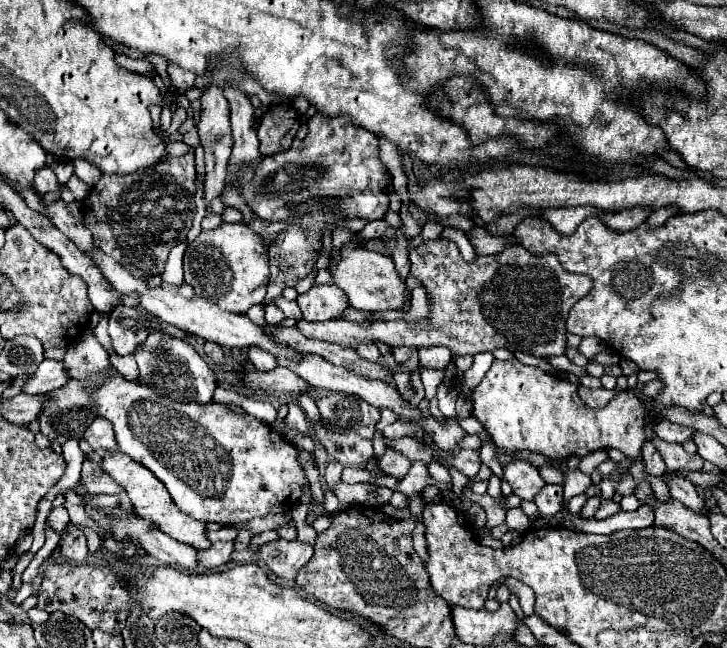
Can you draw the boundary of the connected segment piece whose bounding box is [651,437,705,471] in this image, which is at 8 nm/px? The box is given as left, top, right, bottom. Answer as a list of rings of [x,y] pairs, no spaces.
[[[651,437],[651,443],[657,447],[657,453],[663,457],[669,471],[677,471],[677,469],[701,471],[703,469],[705,461],[699,455],[689,455],[681,445],[665,443],[659,437]]]

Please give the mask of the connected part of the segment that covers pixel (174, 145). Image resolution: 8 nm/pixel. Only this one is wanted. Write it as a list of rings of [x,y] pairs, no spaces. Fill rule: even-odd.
[[[182,141],[166,142],[165,146],[168,157],[181,156],[185,153],[194,153],[194,150]]]

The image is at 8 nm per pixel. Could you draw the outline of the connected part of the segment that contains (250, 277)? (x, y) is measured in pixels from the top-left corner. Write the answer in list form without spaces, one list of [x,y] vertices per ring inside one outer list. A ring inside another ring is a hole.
[[[223,223],[213,231],[203,231],[193,243],[187,245],[183,257],[185,283],[193,285],[199,297],[209,297],[225,311],[245,313],[249,307],[259,305],[267,293],[269,281],[269,253],[263,239],[241,223]]]

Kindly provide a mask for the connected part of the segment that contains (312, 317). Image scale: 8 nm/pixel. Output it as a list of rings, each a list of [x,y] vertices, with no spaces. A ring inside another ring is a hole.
[[[313,285],[307,293],[297,295],[297,303],[301,309],[301,317],[305,321],[329,321],[339,319],[339,313],[349,307],[345,293],[331,285]]]

